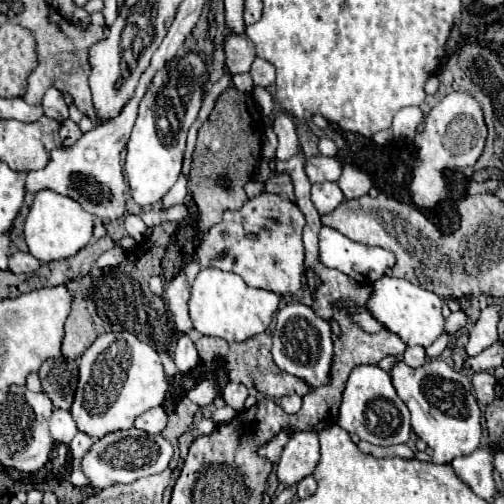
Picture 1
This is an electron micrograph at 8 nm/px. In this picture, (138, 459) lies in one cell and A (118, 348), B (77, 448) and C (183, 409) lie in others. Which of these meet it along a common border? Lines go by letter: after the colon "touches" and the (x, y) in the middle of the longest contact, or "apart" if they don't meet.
A: touches (113, 432)
B: touches (88, 452)
C: touches (166, 439)

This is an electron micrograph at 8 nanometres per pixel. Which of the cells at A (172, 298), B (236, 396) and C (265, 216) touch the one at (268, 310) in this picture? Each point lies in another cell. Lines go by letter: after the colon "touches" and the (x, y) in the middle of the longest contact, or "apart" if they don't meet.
A: touches (188, 299)
B: apart
C: touches (243, 280)

